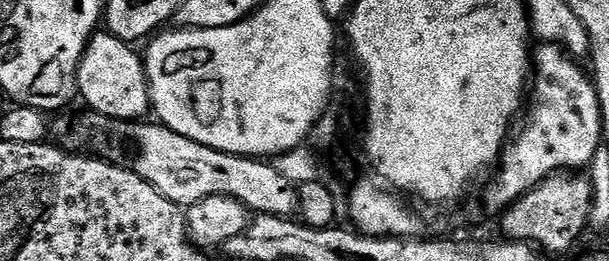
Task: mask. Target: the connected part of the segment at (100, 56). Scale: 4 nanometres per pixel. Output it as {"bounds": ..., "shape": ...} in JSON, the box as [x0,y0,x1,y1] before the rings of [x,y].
{"bounds":[76,30,150,122],"shape":[[[106,30],[97,31],[89,40],[86,50],[80,59],[80,65],[76,71],[76,87],[79,99],[89,104],[91,111],[98,116],[106,116],[110,120],[121,122],[140,122],[149,115],[150,101],[148,98],[148,76],[144,72],[144,61],[141,53],[133,45],[114,38]]]}

